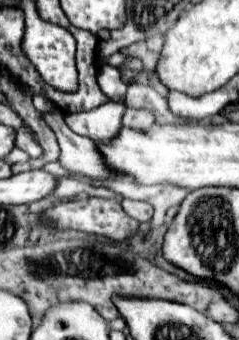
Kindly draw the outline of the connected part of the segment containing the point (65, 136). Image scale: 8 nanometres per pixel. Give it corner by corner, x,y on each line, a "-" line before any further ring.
55,108
51,112
41,112
41,118
57,136
57,142
61,146
59,164
63,168
87,178
117,178
117,174
111,174
111,170
103,166
93,140
69,130
69,126
63,120
65,114
61,110

